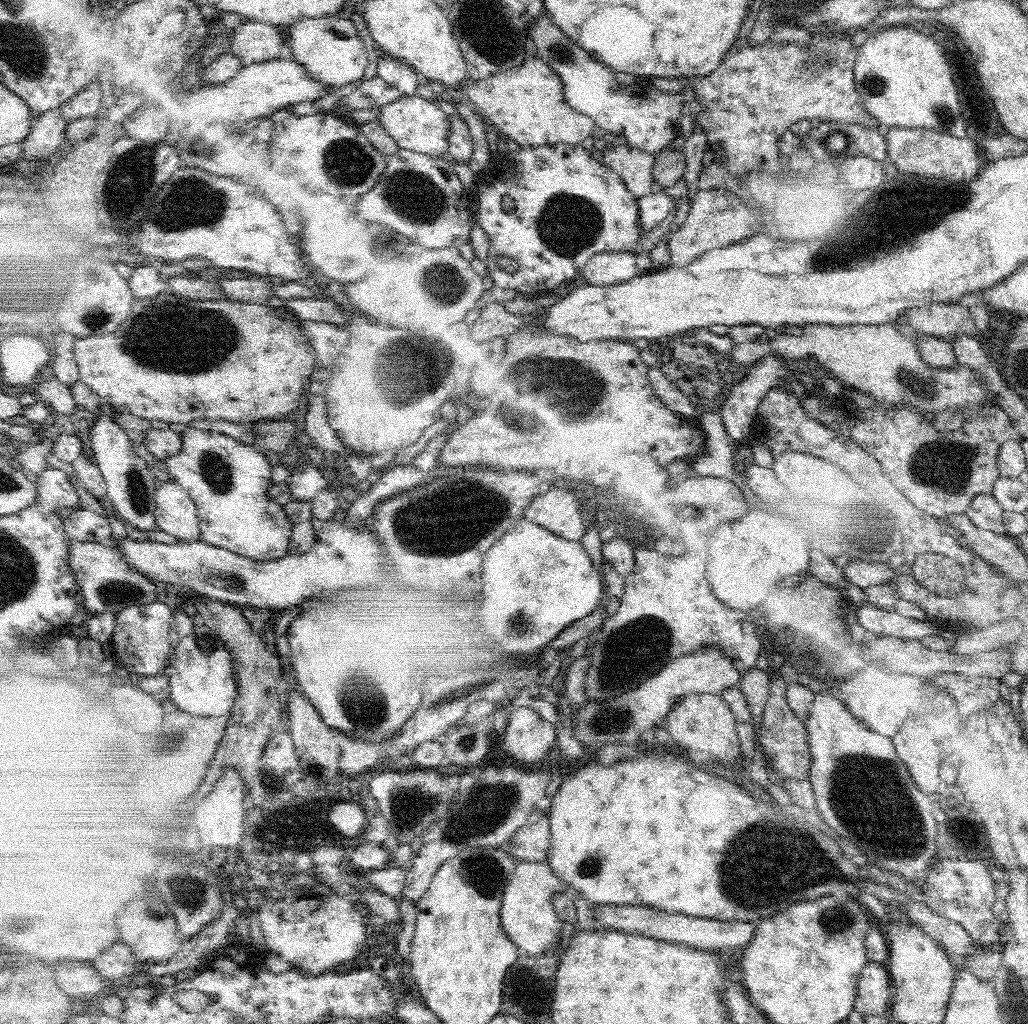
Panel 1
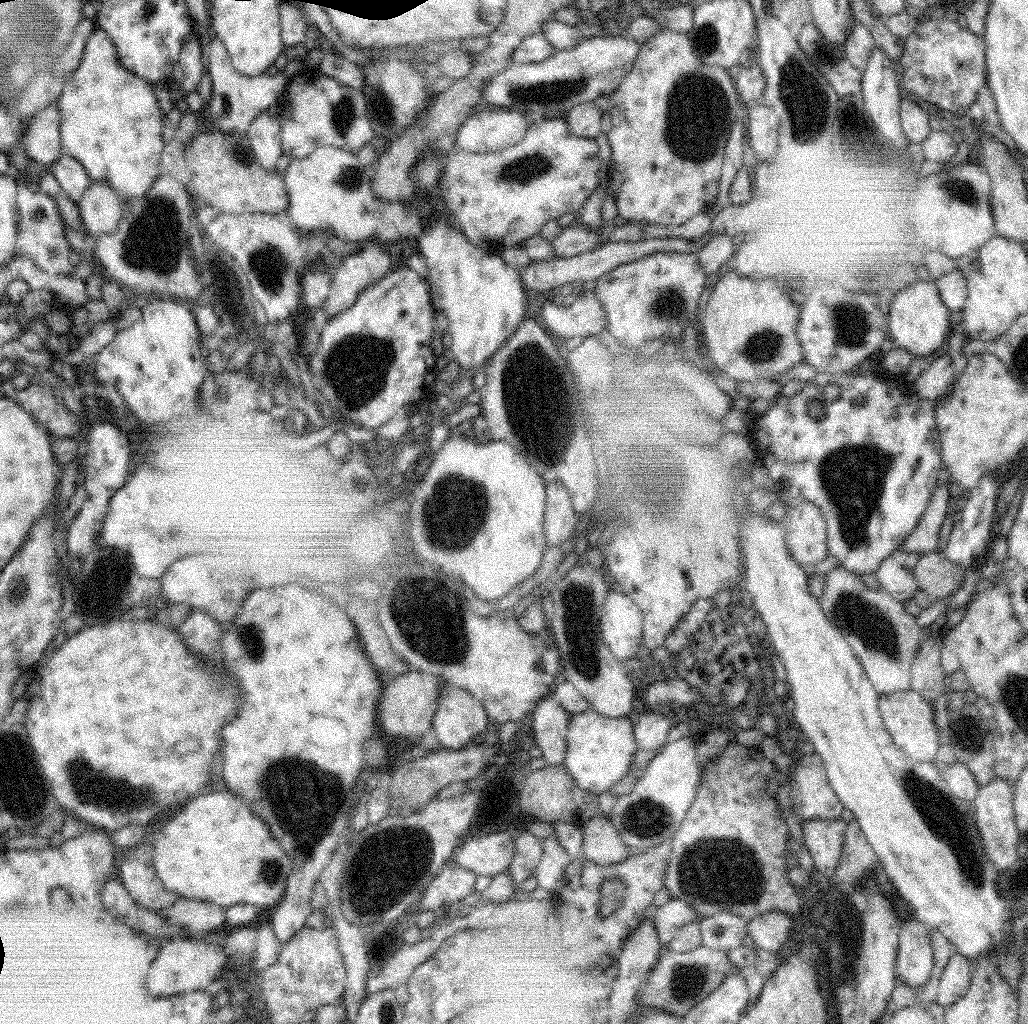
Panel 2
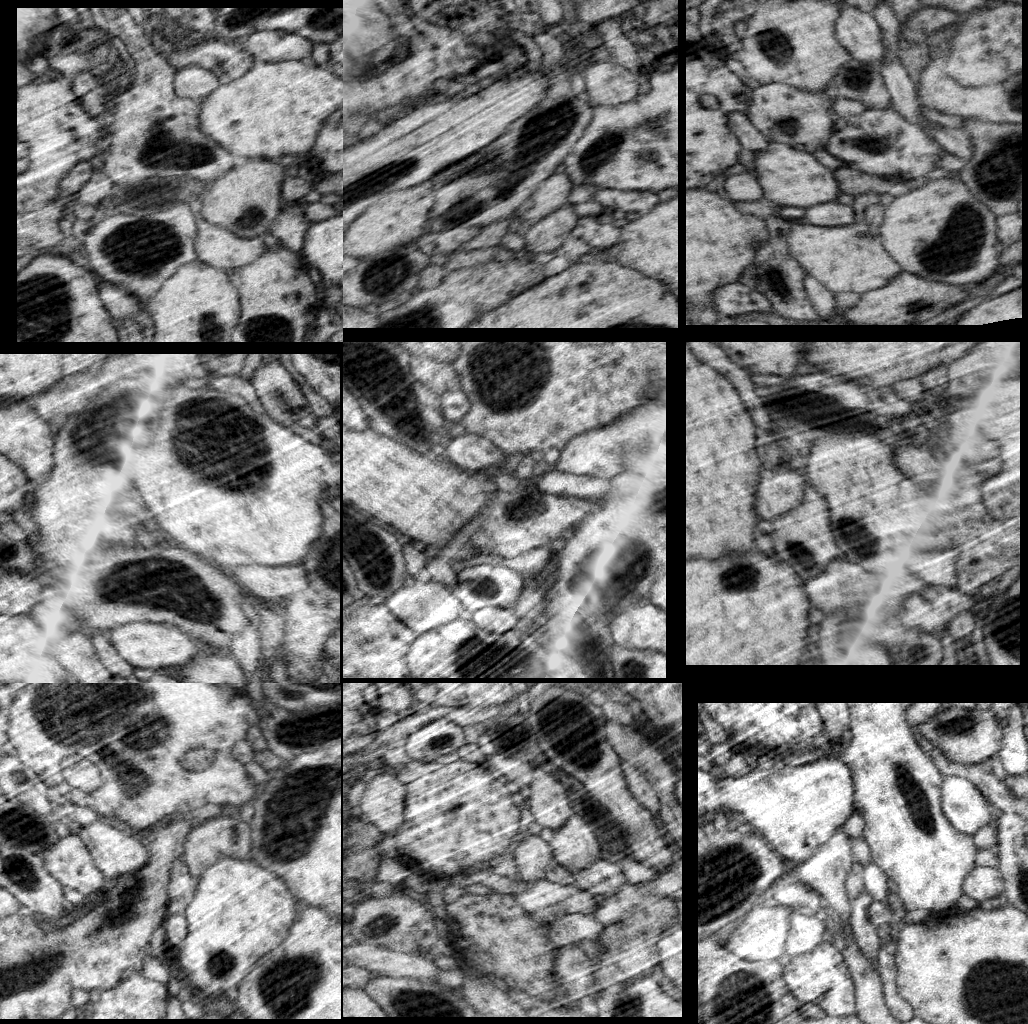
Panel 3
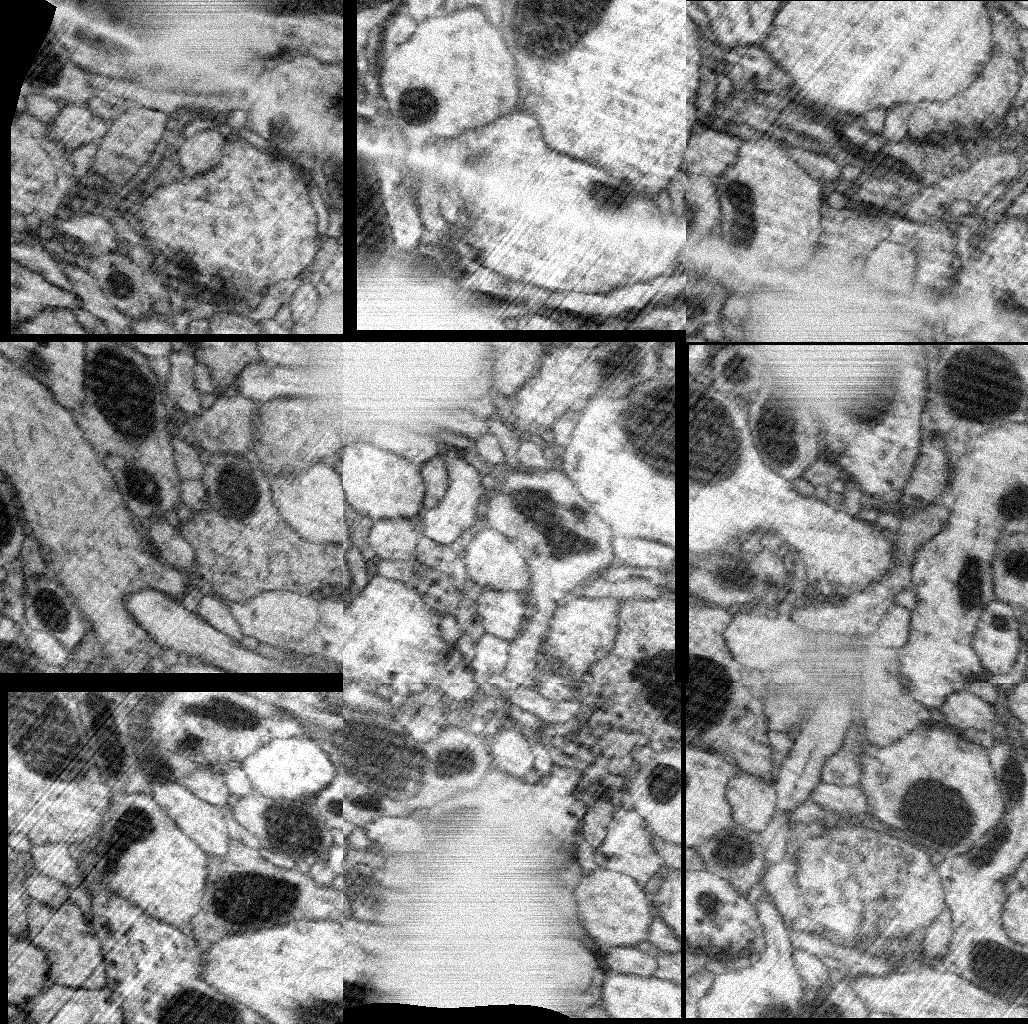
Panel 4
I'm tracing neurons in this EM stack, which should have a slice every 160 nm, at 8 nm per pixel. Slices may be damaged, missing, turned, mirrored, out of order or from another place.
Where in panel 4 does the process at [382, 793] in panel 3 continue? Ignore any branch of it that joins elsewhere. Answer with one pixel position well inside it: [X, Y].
[196, 153]

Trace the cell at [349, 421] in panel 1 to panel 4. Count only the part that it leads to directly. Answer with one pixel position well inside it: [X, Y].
[783, 713]

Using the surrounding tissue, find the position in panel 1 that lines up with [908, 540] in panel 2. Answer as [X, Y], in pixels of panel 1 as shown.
[632, 181]

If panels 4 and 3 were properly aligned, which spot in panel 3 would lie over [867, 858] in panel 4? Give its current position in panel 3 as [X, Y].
[979, 29]

